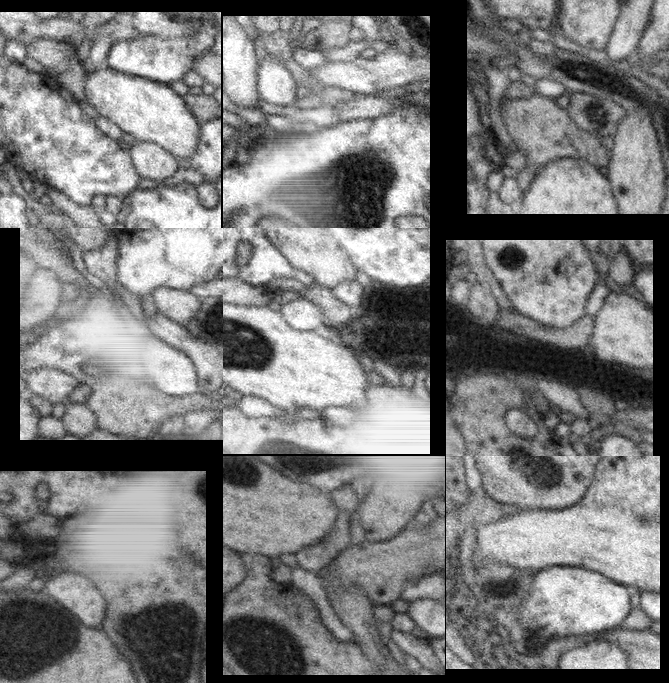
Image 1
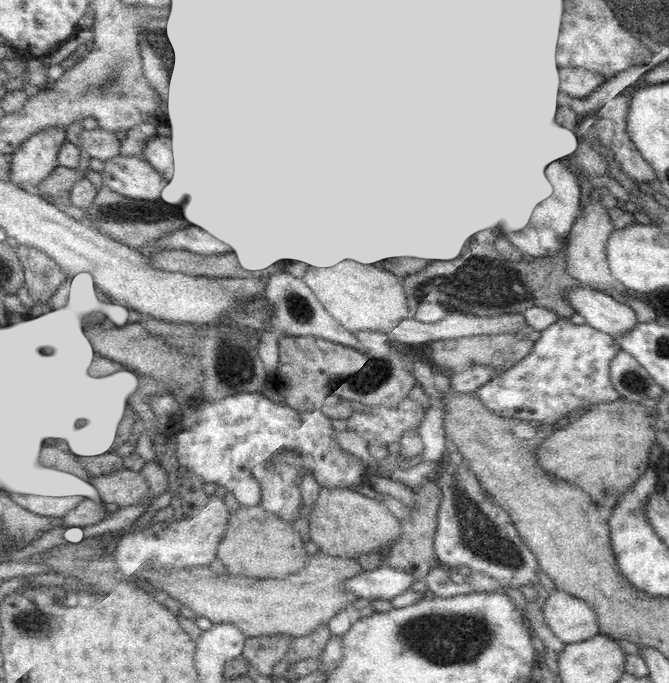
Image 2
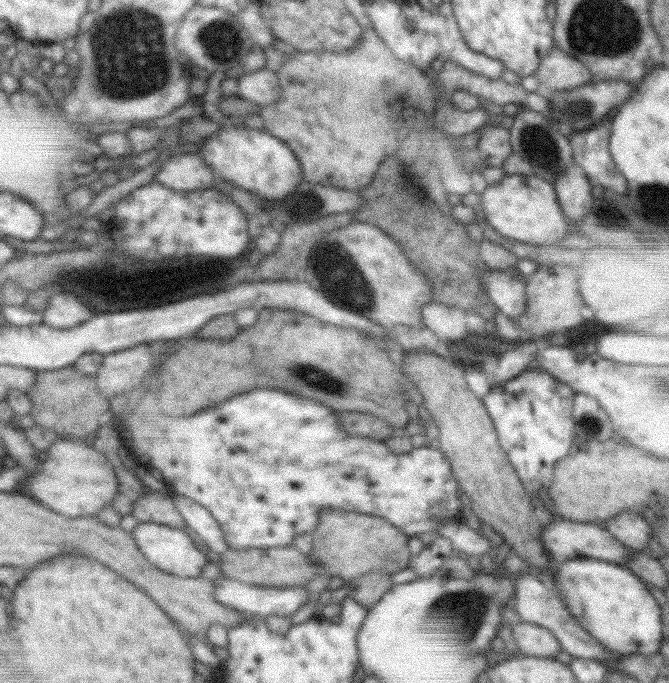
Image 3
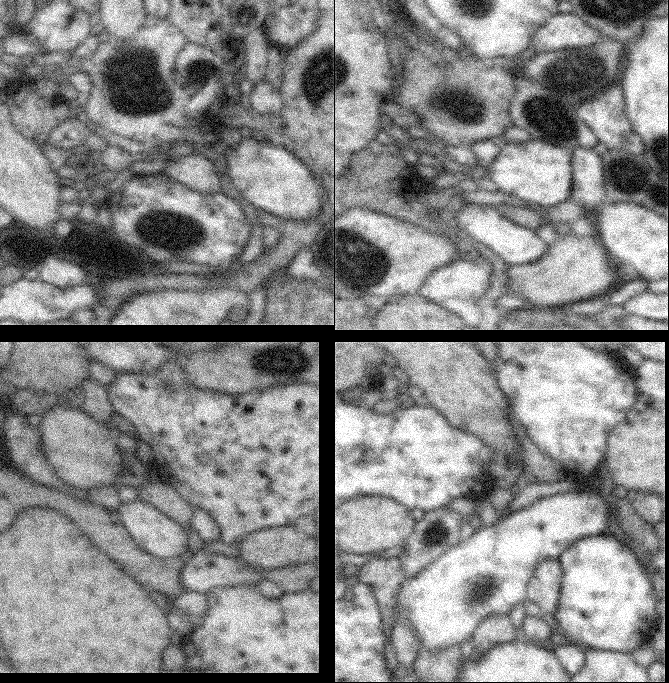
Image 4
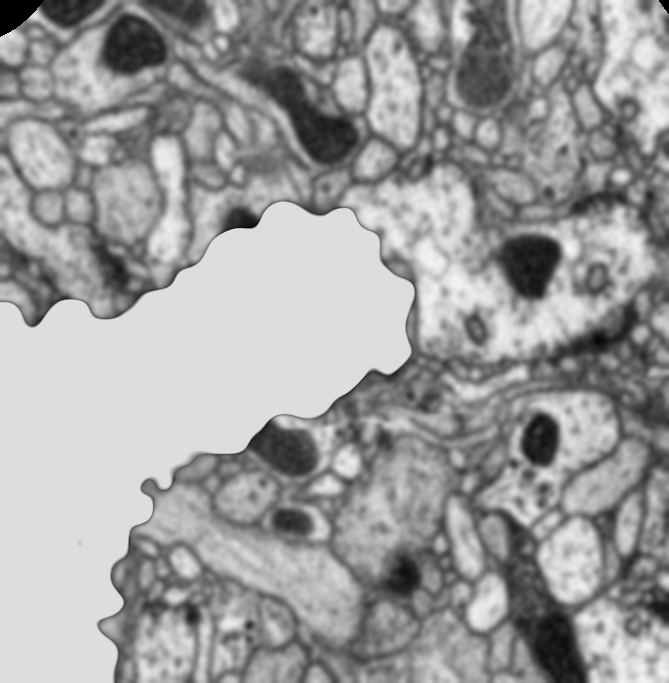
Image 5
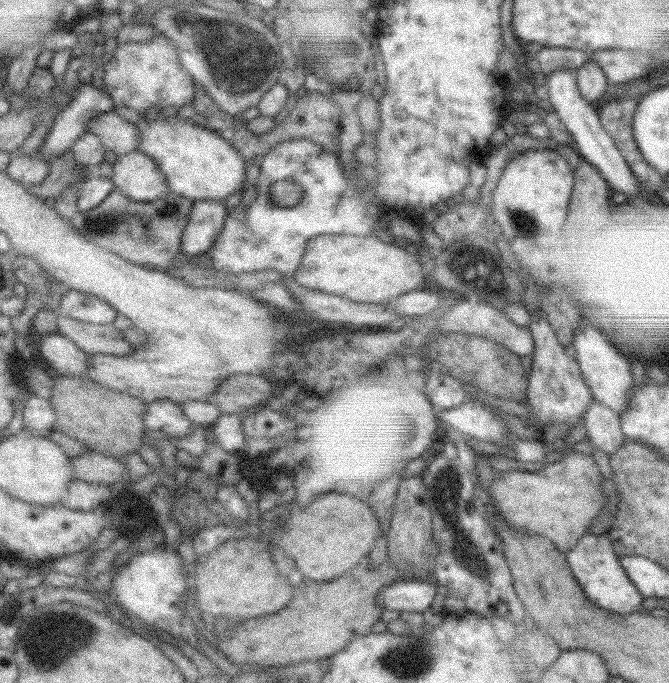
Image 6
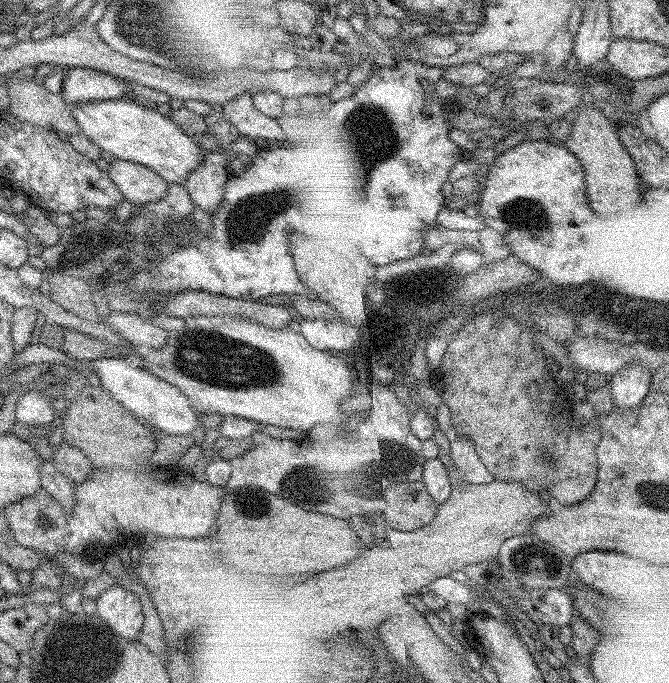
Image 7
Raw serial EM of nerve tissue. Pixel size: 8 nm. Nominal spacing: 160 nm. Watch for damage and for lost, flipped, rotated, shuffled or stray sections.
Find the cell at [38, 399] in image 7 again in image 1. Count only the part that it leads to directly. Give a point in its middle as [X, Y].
[56, 385]

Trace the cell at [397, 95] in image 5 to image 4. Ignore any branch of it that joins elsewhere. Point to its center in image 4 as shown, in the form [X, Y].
[278, 182]

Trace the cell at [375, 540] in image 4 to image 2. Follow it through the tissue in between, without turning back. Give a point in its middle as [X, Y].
[340, 522]

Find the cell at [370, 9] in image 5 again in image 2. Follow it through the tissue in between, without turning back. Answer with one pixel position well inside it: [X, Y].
[103, 145]

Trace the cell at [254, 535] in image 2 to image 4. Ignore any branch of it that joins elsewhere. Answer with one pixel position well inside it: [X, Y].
[273, 547]

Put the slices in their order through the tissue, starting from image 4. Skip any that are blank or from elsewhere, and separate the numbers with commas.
4, 3, 2, 6, 5, 7, 1

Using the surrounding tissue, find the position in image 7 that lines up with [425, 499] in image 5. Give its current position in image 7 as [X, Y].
[501, 363]

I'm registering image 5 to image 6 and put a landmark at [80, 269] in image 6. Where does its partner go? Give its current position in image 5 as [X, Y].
[253, 102]

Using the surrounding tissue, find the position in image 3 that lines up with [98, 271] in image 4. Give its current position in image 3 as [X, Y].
[94, 307]

